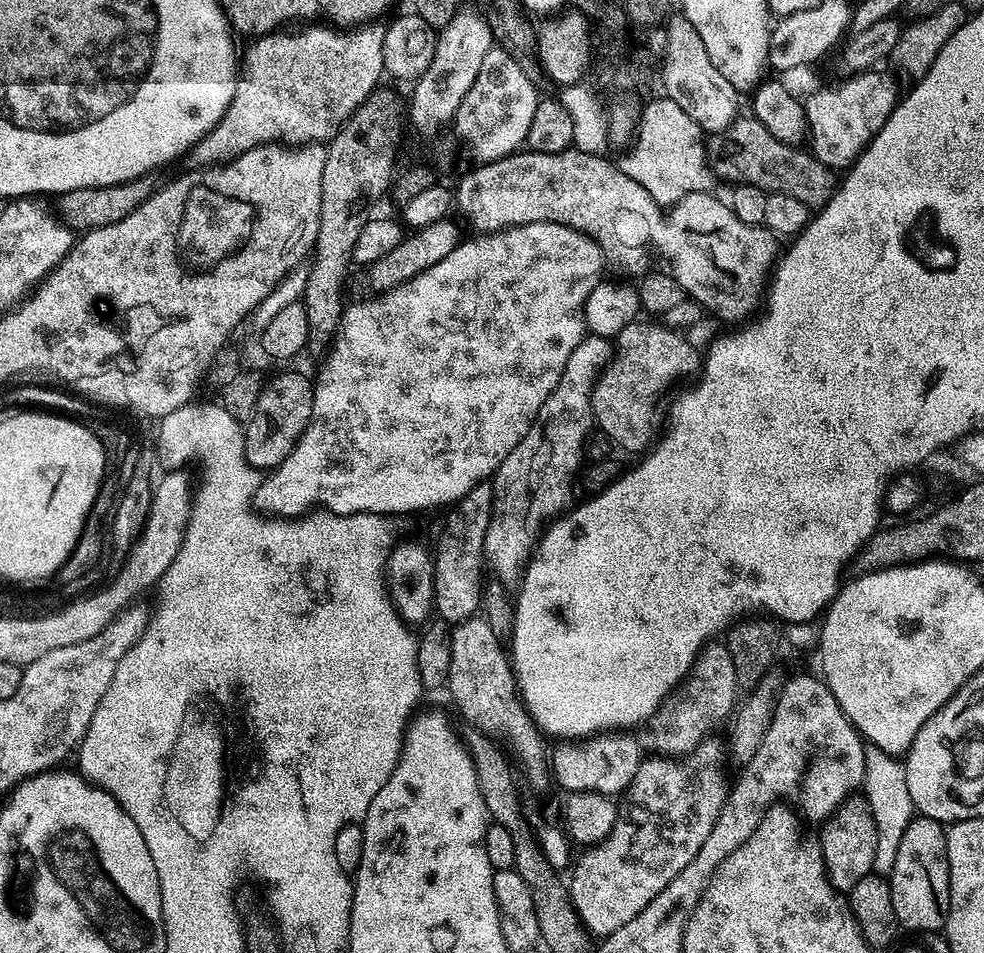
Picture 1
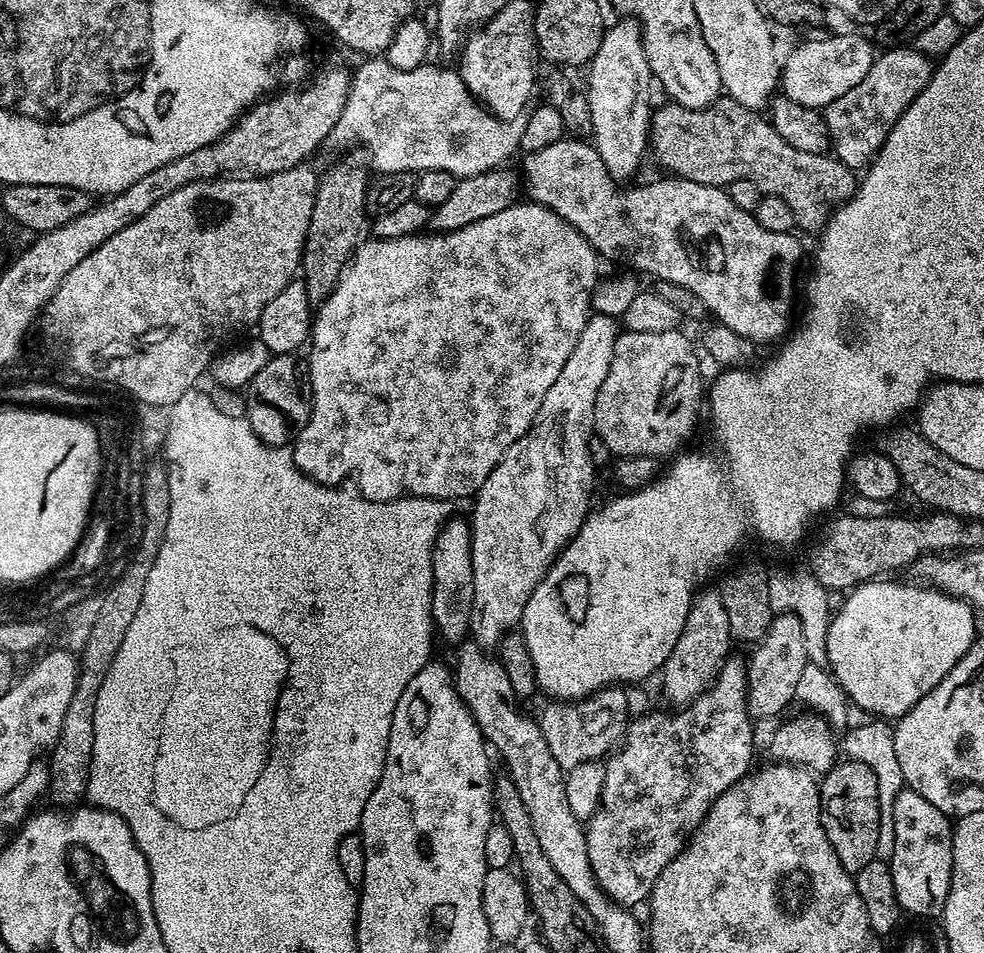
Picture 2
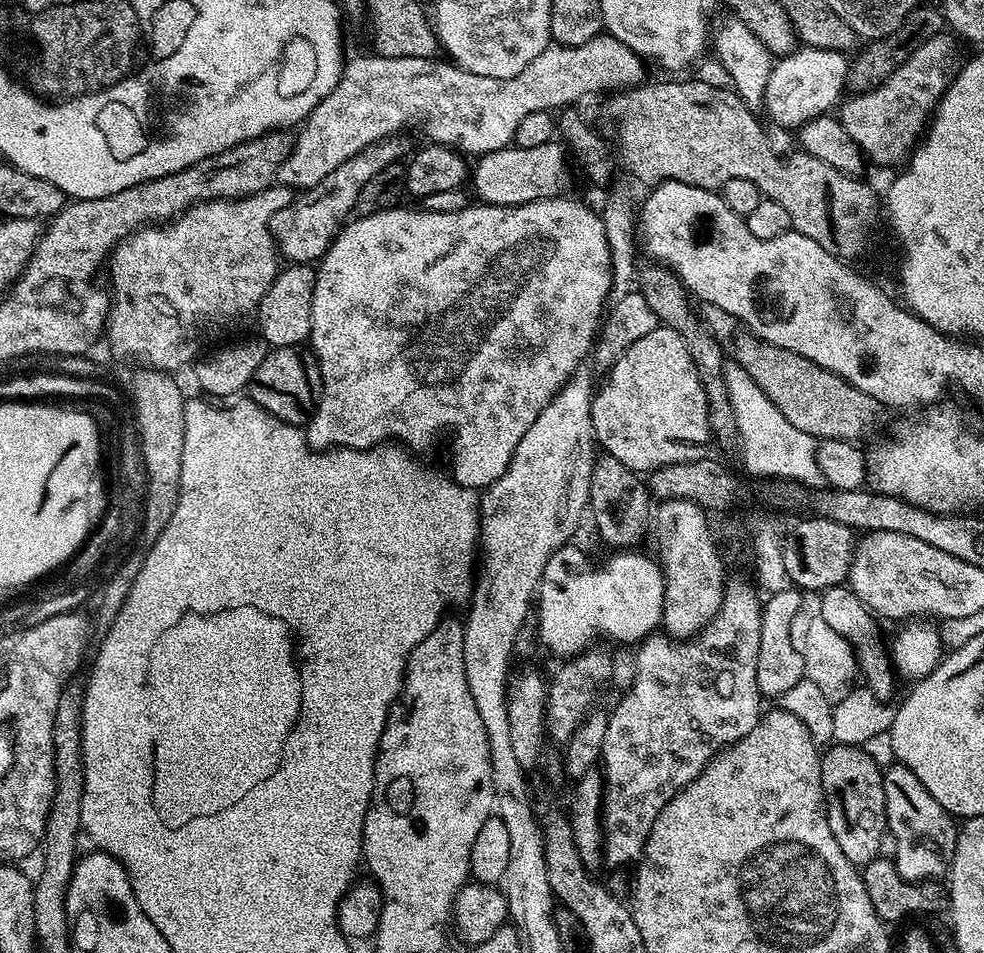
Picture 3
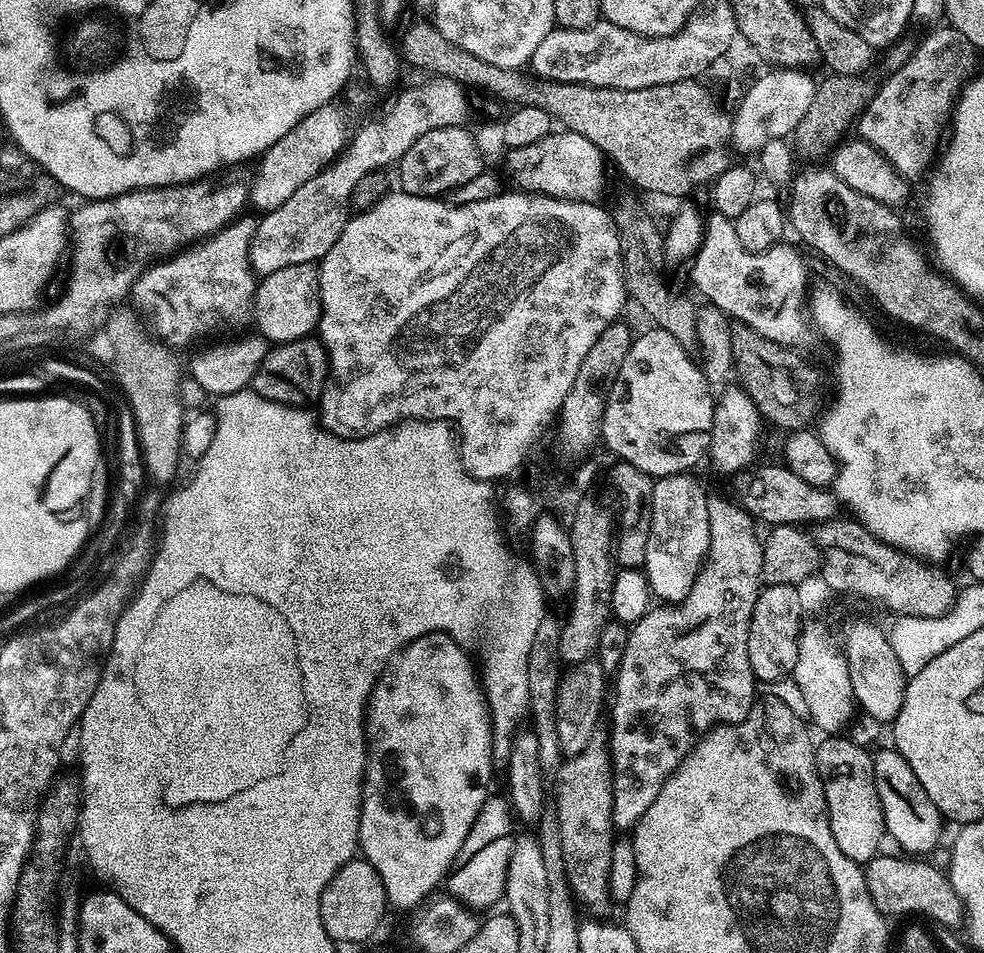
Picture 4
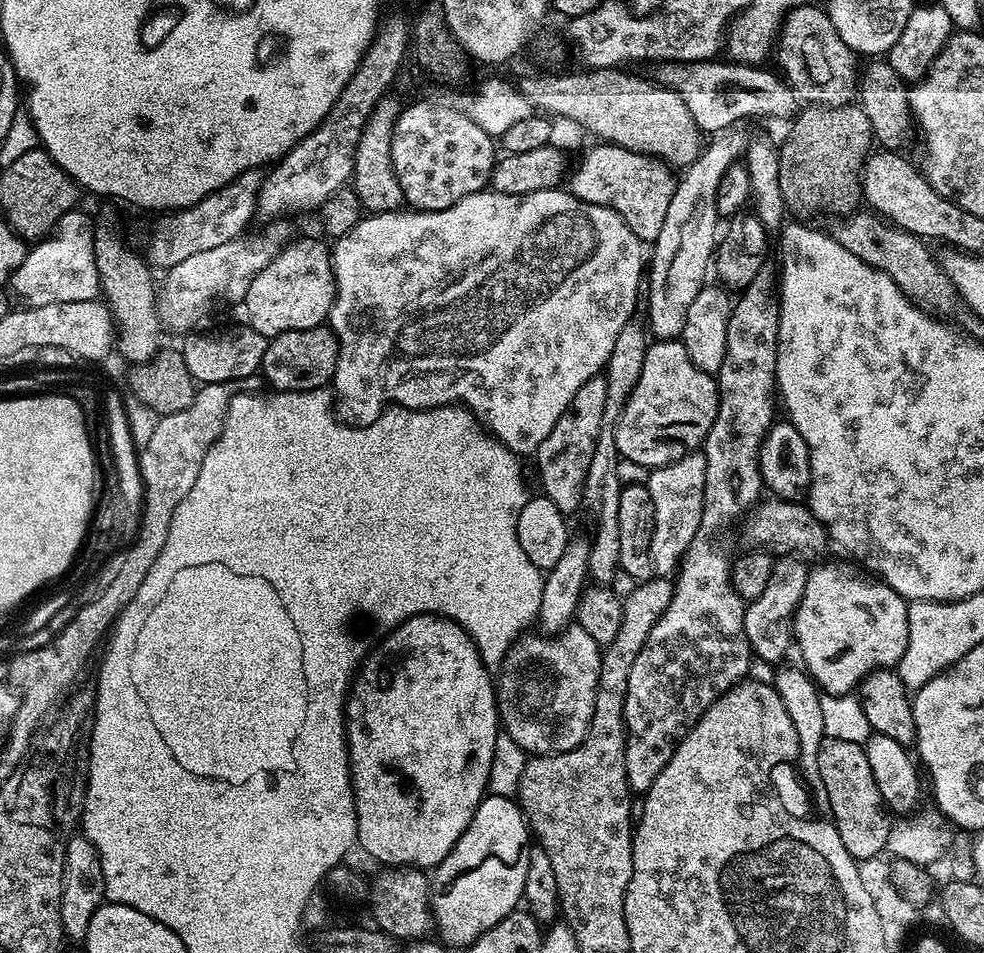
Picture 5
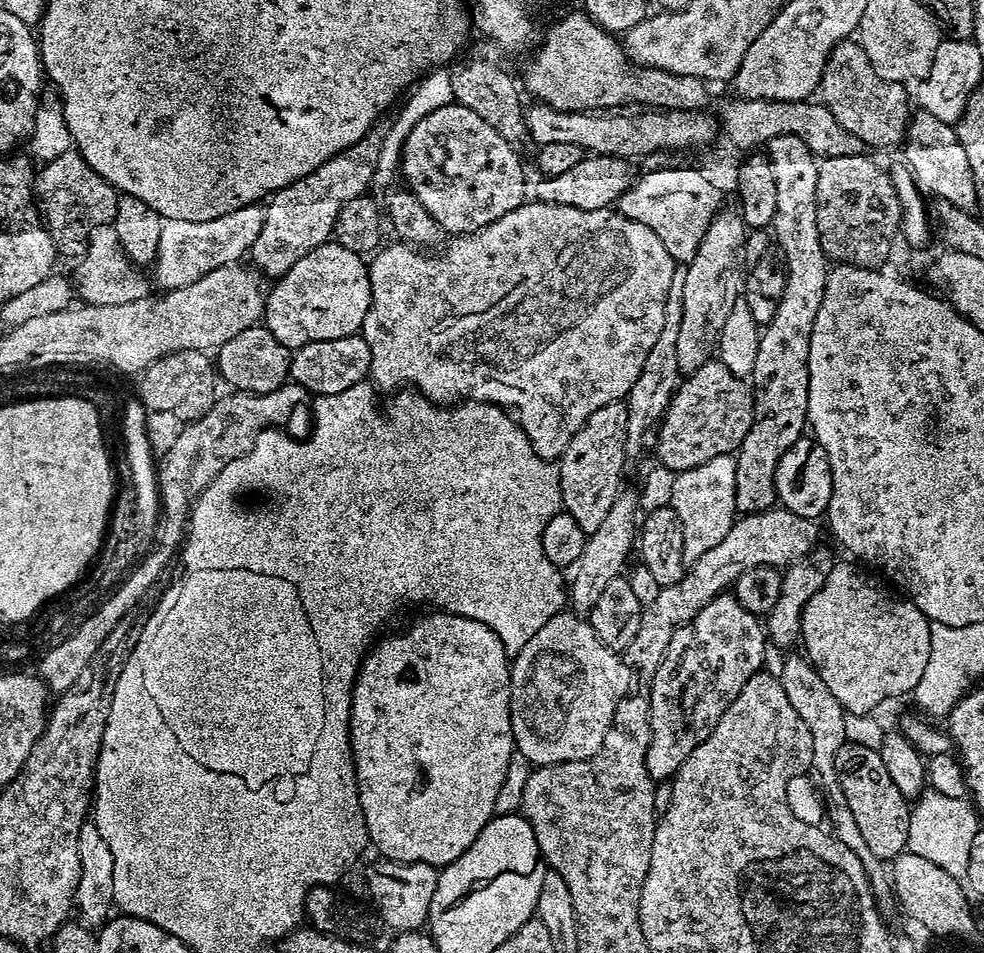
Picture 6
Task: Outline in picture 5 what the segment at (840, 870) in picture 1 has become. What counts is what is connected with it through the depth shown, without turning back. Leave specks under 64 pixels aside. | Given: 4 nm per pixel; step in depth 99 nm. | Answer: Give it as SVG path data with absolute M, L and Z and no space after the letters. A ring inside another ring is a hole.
M825 739L816 753L818 766L818 783L826 797L831 819L836 832L842 838L846 850L856 859L879 857L888 847L888 835L893 826L889 809L886 807L878 783L870 770L870 763L865 752L865 745L841 740Z

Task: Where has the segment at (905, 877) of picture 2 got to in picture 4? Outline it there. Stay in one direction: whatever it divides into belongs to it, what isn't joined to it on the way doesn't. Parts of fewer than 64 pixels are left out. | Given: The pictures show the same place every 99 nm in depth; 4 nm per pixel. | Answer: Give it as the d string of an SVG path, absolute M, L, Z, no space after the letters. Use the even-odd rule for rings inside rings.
M887 747L876 750L872 760L875 786L878 789L879 801L882 802L887 835L895 838L905 853L924 854L920 852L930 851L940 840L942 817L933 800L918 782L917 775L906 762L906 758L902 758L900 752L893 747Z

